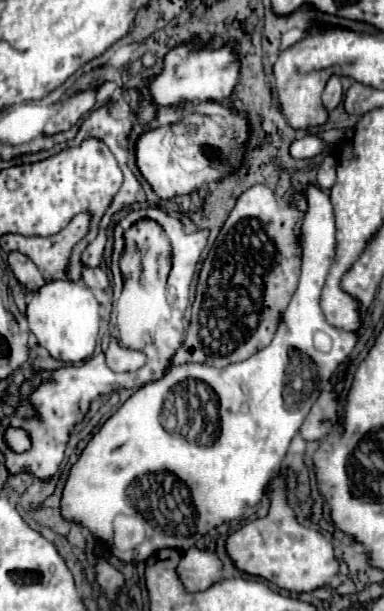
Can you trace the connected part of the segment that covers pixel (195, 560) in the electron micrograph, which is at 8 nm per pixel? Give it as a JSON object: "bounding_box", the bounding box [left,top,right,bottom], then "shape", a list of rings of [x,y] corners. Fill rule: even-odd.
{"bounding_box":[176,547,222,593],"shape":[[[192,547],[182,553],[182,559],[176,571],[184,589],[190,593],[196,593],[196,591],[208,589],[218,579],[222,571],[222,563],[214,553]]]}

